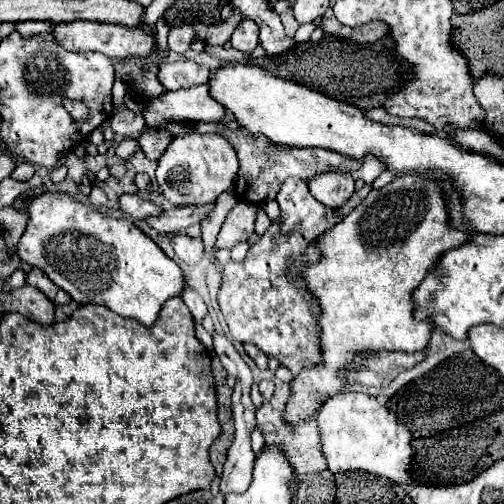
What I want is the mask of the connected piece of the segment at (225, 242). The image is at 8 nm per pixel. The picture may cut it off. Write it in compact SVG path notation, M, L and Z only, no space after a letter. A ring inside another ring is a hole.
M240 201L222 223L222 229L216 239L218 249L232 249L236 243L246 241L254 235L254 221L256 221L258 205Z

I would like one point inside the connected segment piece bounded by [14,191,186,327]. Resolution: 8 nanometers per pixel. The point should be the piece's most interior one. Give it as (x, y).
(110, 262)

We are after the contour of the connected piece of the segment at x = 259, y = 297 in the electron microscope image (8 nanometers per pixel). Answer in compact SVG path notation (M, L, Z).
M288 177L276 199L280 203L280 219L272 221L242 263L228 261L224 265L218 305L236 341L254 343L296 375L300 369L308 369L308 365L320 365L320 305L304 289L296 265L314 265L314 261L320 261L320 249L314 247L314 241L344 215L316 201L308 185L298 177Z

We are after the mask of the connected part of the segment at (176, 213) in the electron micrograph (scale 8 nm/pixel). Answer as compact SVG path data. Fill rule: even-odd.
M200 205L200 207L174 207L164 211L158 217L148 217L146 223L154 227L158 233L180 233L194 223L202 223L202 219L214 211L214 205Z

